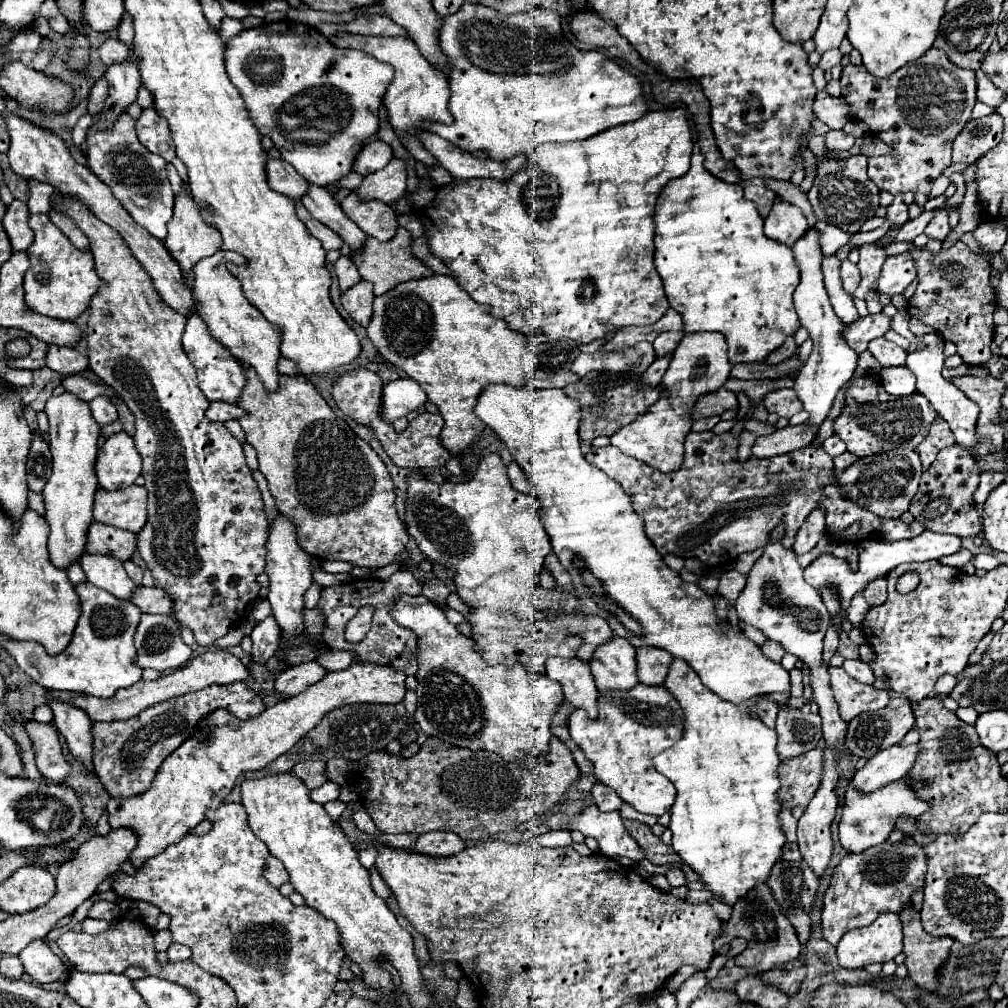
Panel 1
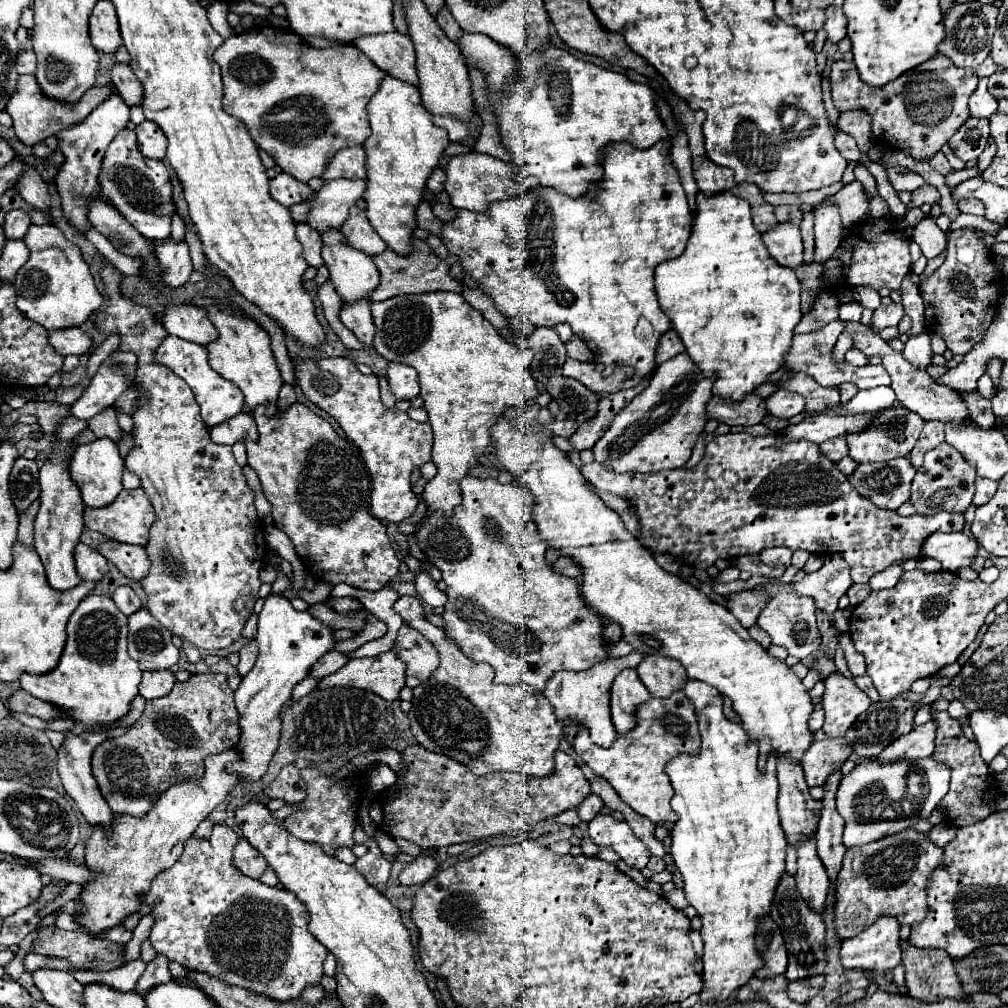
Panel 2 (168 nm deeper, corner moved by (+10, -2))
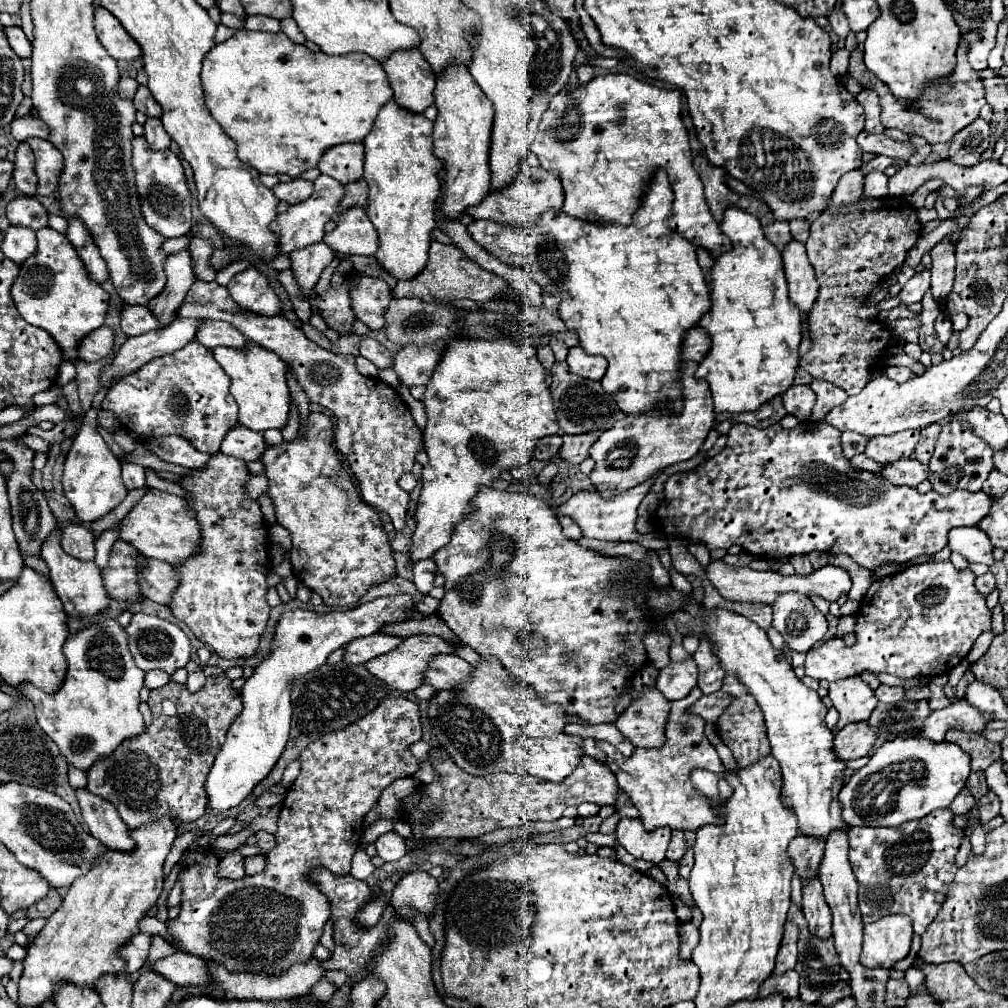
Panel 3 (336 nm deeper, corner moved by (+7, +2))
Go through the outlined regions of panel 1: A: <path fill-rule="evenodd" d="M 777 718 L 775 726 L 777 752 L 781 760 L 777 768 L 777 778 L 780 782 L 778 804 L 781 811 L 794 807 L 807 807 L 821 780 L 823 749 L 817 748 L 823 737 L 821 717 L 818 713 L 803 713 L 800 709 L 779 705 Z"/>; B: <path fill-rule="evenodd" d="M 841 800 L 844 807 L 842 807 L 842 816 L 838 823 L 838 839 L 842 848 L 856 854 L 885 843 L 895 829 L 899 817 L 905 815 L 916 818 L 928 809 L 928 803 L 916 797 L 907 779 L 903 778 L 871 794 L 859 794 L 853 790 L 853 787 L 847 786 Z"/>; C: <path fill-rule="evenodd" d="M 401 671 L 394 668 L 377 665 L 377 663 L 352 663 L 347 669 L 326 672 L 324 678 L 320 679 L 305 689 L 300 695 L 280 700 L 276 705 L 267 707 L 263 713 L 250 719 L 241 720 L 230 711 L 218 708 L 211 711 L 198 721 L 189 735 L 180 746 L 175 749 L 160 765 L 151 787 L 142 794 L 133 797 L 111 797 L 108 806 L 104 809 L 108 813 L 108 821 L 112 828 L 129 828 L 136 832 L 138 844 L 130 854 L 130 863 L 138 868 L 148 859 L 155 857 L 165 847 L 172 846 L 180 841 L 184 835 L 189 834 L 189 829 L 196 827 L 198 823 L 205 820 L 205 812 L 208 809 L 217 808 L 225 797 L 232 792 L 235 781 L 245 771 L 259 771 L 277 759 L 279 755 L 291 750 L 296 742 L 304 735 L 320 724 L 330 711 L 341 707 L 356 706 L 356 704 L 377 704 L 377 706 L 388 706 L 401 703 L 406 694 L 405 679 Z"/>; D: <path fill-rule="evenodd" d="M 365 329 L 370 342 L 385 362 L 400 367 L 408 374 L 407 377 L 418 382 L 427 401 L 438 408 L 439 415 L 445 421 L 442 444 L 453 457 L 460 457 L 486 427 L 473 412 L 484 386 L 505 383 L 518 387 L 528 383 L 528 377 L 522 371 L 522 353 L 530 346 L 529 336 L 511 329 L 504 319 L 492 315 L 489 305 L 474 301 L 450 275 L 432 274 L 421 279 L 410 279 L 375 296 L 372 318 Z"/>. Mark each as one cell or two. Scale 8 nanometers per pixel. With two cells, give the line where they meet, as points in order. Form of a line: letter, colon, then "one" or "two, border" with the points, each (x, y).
A: two, border (816, 748), (811, 748), (801, 754), (789, 756), (781, 760)
B: one
C: one
D: one

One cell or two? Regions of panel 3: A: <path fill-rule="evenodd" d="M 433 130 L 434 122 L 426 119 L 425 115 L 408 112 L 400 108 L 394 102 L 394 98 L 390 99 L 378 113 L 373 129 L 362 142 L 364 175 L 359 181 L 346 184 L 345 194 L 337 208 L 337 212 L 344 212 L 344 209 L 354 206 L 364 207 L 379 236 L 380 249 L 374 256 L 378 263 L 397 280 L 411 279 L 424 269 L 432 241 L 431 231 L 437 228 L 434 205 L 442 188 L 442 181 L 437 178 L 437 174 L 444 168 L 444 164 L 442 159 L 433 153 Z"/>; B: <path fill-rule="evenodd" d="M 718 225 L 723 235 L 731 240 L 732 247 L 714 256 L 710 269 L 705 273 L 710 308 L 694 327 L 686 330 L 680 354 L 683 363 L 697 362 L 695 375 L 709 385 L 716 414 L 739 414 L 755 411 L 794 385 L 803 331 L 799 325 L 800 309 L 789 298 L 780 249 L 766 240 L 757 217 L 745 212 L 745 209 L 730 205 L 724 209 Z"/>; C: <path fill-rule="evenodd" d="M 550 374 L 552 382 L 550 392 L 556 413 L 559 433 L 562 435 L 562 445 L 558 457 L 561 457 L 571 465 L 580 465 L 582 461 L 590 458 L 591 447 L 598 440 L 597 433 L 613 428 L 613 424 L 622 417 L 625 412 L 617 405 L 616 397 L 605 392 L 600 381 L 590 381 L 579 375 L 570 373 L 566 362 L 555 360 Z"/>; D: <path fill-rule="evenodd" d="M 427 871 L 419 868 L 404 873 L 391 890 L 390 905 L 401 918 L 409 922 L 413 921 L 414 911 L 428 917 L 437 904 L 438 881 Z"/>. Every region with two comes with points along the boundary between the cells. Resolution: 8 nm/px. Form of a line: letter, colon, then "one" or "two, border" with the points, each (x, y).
A: two, border (362, 177), (368, 188), (364, 206)
B: two, border (694, 326), (700, 328), (707, 335), (709, 342), (705, 355), (697, 363)
C: two, border (563, 434), (590, 431), (596, 434)
D: one

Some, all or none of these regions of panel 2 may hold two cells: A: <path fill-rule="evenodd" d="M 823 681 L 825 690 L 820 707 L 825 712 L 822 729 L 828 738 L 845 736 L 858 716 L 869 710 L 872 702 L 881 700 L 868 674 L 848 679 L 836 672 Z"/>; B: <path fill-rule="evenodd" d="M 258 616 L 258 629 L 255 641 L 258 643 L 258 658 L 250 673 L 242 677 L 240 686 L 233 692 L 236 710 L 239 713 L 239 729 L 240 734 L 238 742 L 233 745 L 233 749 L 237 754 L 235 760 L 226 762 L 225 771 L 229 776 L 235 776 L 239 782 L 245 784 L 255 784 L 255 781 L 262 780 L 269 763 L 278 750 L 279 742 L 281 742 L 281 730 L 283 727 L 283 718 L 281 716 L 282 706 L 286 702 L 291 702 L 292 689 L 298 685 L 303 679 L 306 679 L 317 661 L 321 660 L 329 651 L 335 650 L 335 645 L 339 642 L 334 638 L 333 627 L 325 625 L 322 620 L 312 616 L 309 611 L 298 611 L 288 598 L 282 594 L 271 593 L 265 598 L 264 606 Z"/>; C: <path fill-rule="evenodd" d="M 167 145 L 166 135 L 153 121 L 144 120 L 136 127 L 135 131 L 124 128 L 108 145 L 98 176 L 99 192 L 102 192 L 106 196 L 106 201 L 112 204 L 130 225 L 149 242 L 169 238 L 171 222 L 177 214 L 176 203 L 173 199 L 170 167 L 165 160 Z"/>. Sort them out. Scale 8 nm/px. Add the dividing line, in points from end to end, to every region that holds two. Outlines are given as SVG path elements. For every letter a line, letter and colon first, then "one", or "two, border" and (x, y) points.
A: two, border (853, 679), (853, 682), (872, 701)
B: one
C: two, border (135, 131), (139, 150), (149, 158), (164, 160)

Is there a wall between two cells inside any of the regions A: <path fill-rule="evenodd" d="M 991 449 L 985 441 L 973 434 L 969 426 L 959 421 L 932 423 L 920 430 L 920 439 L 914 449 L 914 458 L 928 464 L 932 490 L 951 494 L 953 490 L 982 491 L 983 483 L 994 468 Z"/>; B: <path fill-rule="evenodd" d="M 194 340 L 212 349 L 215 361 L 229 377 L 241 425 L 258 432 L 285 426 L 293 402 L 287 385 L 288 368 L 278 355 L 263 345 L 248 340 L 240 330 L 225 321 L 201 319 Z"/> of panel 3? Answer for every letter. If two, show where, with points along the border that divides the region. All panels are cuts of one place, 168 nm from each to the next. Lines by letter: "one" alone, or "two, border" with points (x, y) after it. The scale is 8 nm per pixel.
A: two, border (943, 423), (938, 432), (933, 452), (927, 461), (928, 463)
B: two, border (248, 340), (243, 347), (218, 345), (212, 350)

